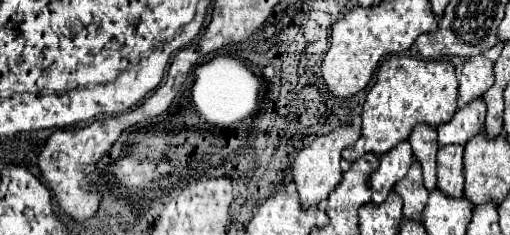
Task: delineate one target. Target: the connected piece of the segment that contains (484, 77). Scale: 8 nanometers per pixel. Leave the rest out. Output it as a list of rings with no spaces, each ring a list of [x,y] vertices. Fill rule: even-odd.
[[[484,55],[472,57],[464,63],[462,75],[460,75],[460,103],[468,103],[474,97],[484,95],[492,83],[494,83],[494,71],[492,71],[494,63],[490,59],[486,59]]]

